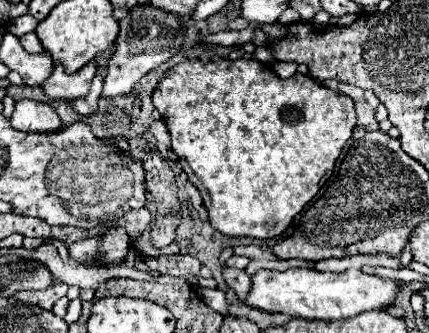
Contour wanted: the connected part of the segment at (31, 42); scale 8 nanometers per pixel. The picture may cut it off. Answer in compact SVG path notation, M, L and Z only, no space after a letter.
M27 33L27 35L23 35L19 41L21 41L23 49L29 51L29 53L41 53L41 51L45 51L43 45L39 43L39 39L37 39L35 33Z

